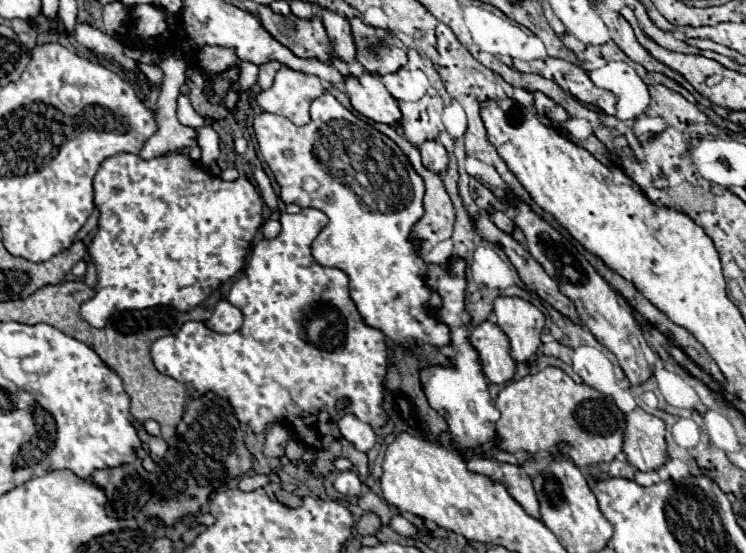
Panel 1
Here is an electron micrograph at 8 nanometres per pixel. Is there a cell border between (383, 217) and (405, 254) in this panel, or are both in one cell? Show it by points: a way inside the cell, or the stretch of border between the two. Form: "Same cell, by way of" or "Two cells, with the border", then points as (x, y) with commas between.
Same cell, by way of (393, 236)

